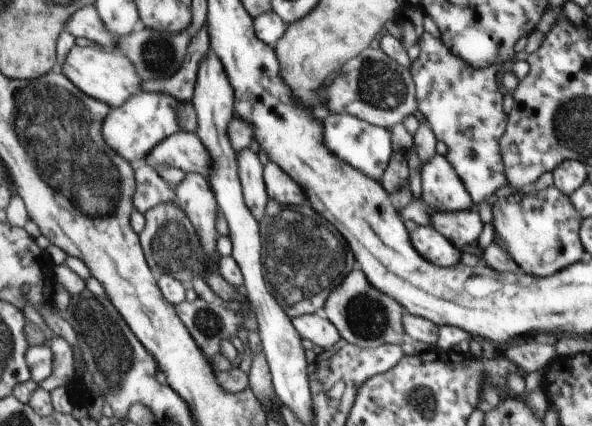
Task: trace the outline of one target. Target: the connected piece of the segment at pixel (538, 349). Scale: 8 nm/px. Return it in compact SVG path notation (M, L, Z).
M516 344L516 346L508 346L508 350L504 350L503 355L528 374L542 370L548 363L552 362L553 358L556 357L556 348L552 344Z

